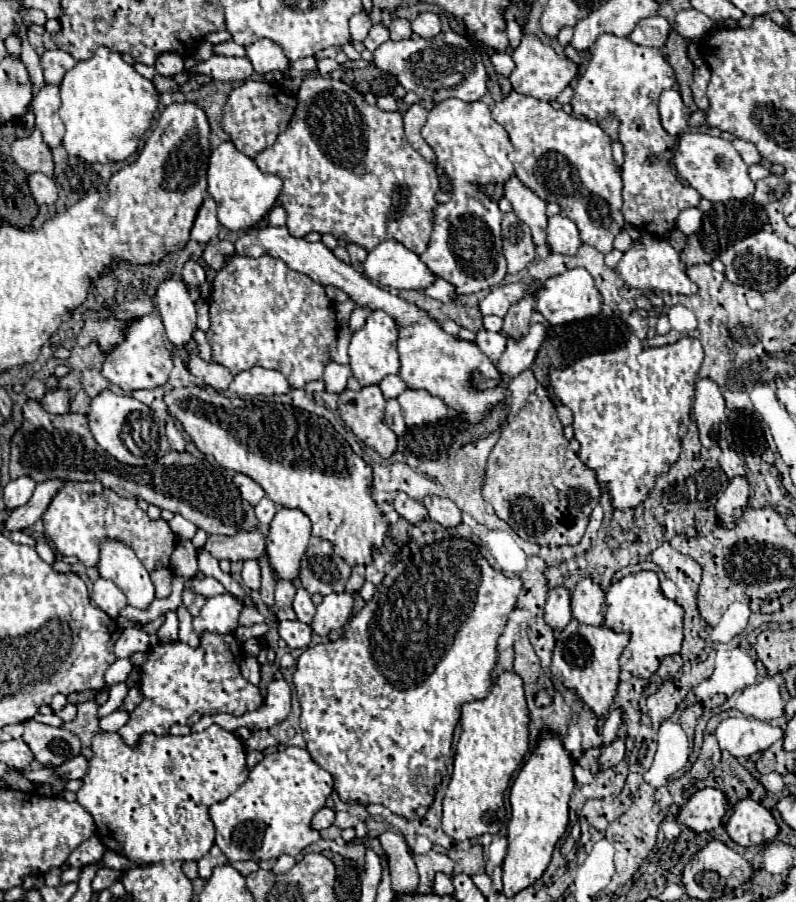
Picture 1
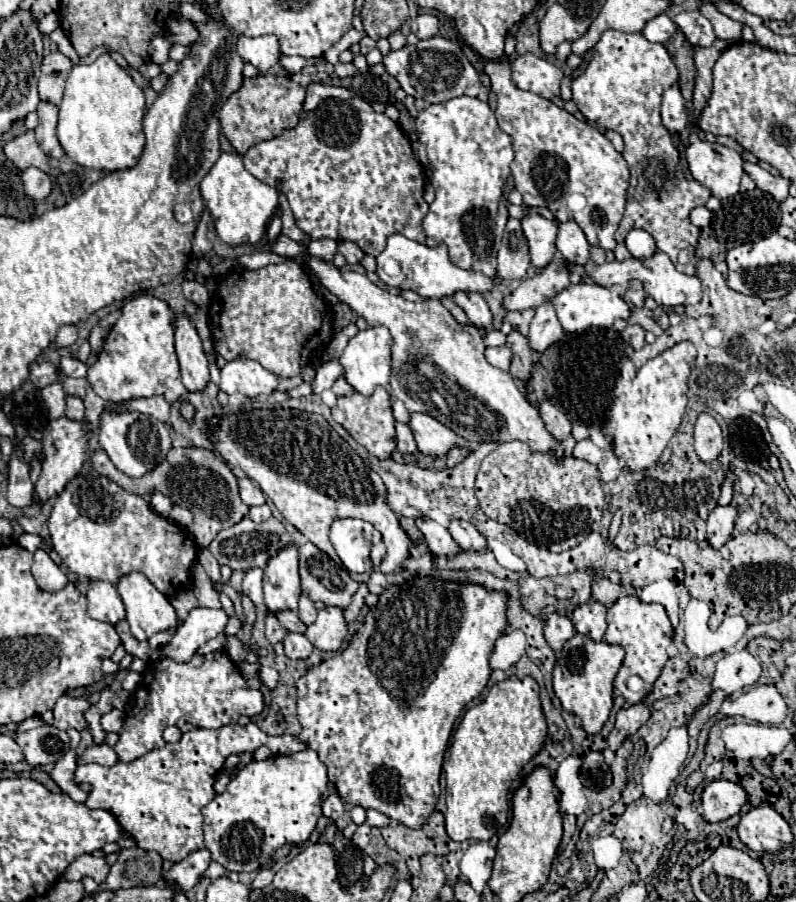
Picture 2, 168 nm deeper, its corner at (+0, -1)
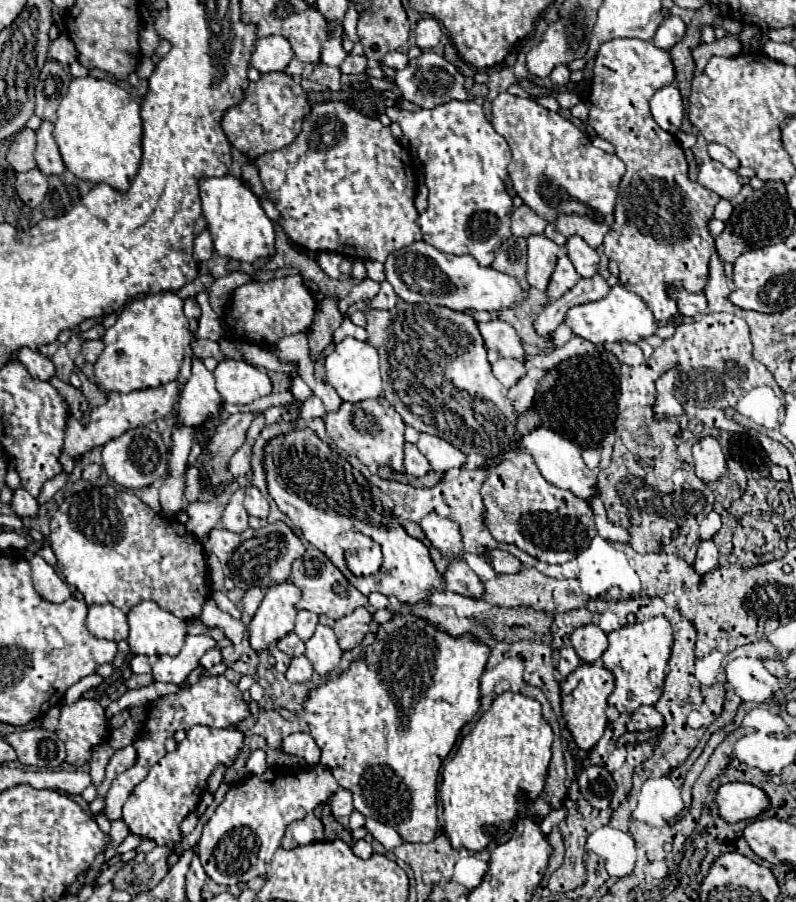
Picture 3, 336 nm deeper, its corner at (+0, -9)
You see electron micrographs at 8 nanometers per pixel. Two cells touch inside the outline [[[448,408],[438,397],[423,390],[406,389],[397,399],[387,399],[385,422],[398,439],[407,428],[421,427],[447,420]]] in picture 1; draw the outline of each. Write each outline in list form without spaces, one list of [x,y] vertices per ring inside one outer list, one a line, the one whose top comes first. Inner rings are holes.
[[[406,389],[397,398],[407,428],[421,427],[447,420],[448,408],[438,397],[423,390]]]
[[[387,399],[385,408],[385,422],[398,439],[407,433],[406,422],[402,417],[401,408],[397,399]]]

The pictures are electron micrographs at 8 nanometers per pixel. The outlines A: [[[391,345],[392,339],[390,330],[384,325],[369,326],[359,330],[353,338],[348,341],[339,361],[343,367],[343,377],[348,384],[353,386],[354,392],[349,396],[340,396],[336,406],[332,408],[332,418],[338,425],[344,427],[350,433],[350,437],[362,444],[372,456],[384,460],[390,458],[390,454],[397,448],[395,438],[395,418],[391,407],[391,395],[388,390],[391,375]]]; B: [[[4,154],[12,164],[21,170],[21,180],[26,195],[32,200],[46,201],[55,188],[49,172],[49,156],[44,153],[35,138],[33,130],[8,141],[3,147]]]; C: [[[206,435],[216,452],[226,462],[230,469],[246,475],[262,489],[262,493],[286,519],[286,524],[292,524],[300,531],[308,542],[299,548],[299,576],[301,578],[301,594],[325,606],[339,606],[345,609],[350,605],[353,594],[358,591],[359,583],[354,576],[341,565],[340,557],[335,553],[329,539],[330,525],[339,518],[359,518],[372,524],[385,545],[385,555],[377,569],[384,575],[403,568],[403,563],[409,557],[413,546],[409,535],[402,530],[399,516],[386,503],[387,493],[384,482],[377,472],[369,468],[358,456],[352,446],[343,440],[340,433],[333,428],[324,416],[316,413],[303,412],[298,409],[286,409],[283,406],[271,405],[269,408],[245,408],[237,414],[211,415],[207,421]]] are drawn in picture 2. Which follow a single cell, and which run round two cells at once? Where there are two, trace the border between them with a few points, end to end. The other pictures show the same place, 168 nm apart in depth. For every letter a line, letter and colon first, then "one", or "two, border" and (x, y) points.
A: two, border (387, 388), (378, 386), (369, 395), (363, 395), (358, 391), (354, 391)
B: two, border (21, 171), (32, 166), (48, 173)
C: two, border (308, 541), (311, 541), (340, 565)

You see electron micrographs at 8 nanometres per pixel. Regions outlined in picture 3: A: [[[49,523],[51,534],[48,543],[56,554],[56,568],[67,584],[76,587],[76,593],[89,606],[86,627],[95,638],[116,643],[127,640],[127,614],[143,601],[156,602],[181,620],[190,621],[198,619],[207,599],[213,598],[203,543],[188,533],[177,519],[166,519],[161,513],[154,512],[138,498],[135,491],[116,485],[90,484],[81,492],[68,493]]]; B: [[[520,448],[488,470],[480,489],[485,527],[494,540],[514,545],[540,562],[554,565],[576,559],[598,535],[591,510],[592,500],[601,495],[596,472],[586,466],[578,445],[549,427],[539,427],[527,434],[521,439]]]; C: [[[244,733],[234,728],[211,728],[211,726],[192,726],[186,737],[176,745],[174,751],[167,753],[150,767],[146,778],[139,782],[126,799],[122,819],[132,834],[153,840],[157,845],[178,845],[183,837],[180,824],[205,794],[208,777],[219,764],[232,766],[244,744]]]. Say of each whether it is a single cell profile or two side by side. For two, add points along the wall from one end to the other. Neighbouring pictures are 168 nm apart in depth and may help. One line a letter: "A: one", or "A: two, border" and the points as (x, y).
A: two, border (89, 606), (94, 603), (108, 602), (126, 614)
B: two, border (521, 449), (524, 449), (533, 458), (545, 479), (558, 487), (568, 489), (590, 505)
C: one

